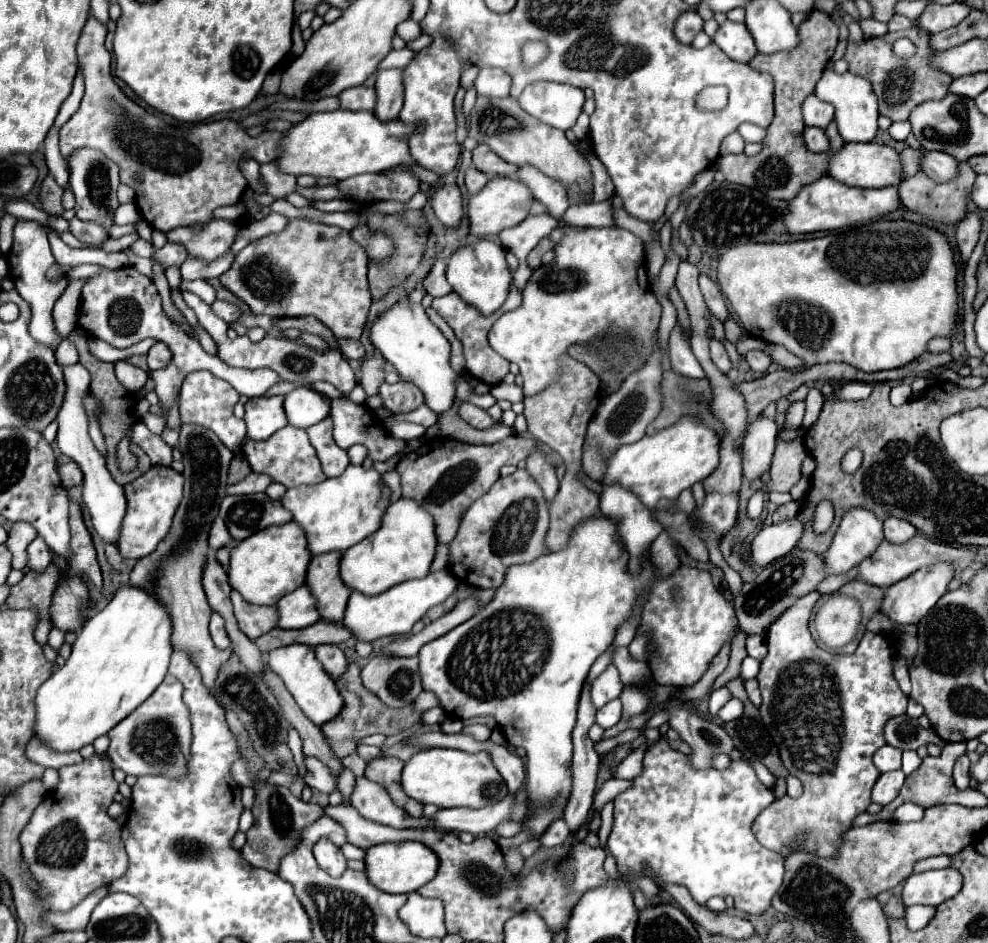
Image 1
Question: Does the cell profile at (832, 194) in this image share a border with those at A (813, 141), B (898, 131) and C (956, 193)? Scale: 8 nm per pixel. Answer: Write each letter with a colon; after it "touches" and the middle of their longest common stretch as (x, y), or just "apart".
A: apart
B: apart
C: touches (898, 195)

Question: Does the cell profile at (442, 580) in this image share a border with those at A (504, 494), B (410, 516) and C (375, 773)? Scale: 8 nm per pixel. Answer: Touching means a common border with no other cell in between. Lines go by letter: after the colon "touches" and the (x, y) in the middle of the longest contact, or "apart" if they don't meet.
A: touches (453, 575)
B: touches (390, 587)
C: apart

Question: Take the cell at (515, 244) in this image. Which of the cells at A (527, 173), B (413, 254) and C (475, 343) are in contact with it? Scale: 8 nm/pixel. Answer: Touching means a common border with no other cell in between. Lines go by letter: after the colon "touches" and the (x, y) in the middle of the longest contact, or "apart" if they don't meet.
A: touches (551, 216)
B: apart
C: touches (516, 289)

